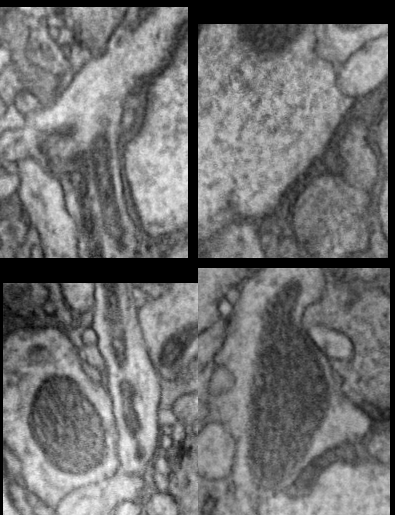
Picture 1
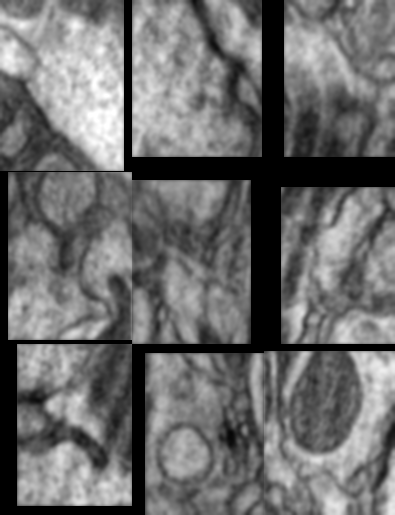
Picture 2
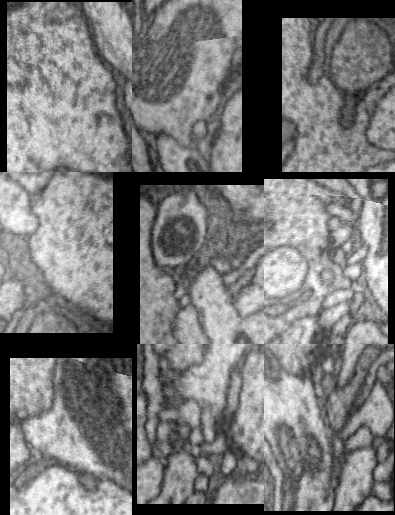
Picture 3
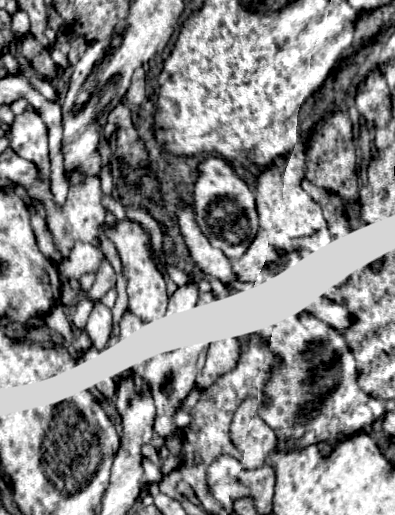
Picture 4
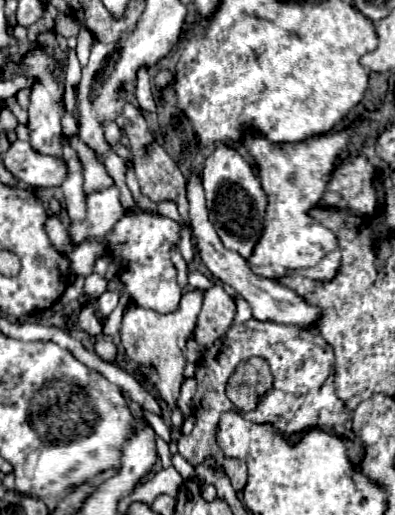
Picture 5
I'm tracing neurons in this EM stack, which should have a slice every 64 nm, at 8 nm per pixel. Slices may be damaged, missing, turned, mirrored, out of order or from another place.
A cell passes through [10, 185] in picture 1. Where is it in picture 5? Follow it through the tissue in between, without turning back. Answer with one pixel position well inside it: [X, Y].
[36, 171]

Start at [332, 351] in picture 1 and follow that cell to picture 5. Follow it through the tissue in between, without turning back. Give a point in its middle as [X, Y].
[272, 302]

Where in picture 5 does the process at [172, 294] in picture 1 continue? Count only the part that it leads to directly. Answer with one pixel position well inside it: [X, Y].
[160, 340]

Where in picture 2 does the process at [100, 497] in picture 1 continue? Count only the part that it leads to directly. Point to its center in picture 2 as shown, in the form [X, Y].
[337, 508]

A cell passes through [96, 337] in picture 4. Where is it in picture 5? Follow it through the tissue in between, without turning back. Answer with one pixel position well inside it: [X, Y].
[107, 301]

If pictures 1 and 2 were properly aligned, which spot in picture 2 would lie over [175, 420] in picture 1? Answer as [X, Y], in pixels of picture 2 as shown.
[234, 409]

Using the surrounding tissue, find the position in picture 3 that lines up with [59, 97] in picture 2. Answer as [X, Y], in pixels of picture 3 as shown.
[62, 256]

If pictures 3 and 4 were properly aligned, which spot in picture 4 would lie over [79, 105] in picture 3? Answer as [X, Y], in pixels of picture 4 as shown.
[190, 101]

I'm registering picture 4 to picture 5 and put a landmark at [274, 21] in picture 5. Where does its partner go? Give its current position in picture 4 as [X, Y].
[252, 29]

